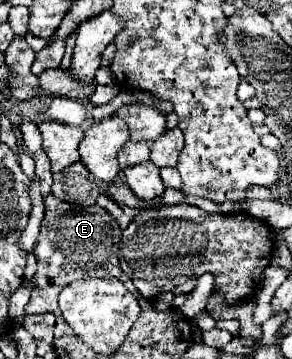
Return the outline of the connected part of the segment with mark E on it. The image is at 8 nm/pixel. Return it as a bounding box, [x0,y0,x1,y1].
[25,195,121,315]

